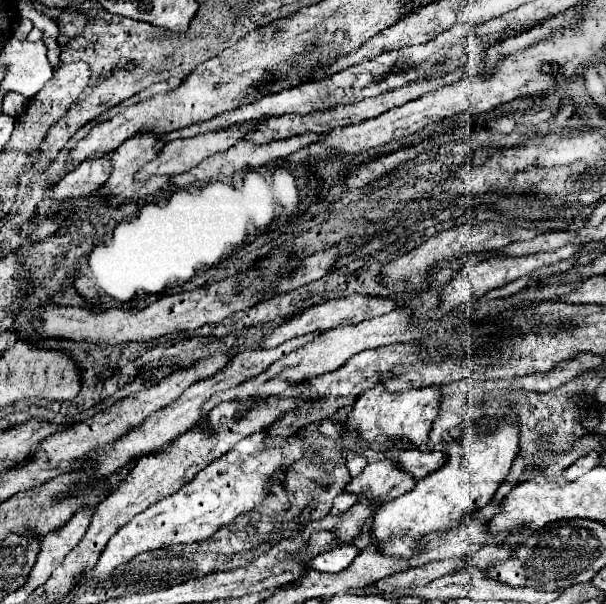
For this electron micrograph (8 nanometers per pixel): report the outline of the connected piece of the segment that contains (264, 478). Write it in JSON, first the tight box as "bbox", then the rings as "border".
{"bbox":[85,431,311,579],"border":[[[267,431],[253,433],[251,437],[245,437],[231,449],[231,453],[225,453],[219,461],[213,461],[191,481],[191,485],[185,485],[179,489],[179,493],[173,493],[159,501],[159,505],[151,505],[151,509],[145,509],[139,513],[139,517],[131,519],[127,525],[123,525],[107,543],[105,551],[101,553],[95,569],[87,573],[85,579],[107,579],[111,577],[111,571],[127,561],[131,561],[135,555],[143,551],[153,551],[177,543],[193,543],[203,541],[211,537],[221,525],[231,523],[237,515],[243,515],[257,507],[267,497],[267,483],[273,477],[273,473],[281,473],[287,469],[287,465],[303,455],[303,449],[309,447],[311,441],[303,439],[299,441],[299,435],[291,437],[271,437],[267,441]]]}

